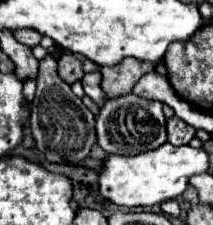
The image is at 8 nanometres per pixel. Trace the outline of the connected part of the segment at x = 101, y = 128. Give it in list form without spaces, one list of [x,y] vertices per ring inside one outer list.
[[[122,95],[106,101],[96,117],[98,145],[108,155],[134,155],[156,149],[166,143],[166,117],[162,113],[162,103],[146,101],[136,95]]]

